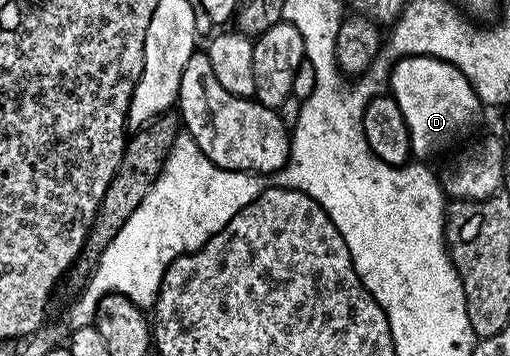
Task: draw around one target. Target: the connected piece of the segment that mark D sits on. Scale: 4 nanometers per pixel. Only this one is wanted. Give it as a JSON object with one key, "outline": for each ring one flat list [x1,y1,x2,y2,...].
{"outline":[[406,56,391,65,390,84,391,80,390,95,398,102,402,118,406,118,413,157,436,156,447,148,455,149,473,135,482,105,462,70,438,58]]}

